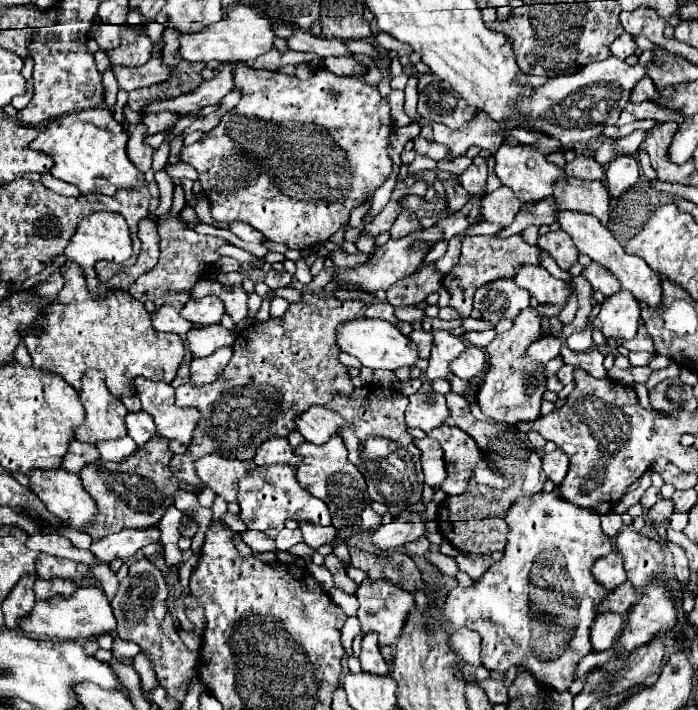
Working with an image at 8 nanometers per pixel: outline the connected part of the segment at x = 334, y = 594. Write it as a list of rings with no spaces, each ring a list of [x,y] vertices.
[[[333,587],[328,592],[332,600],[341,607],[347,616],[355,616],[359,608],[359,602],[355,595],[349,595],[341,589]]]

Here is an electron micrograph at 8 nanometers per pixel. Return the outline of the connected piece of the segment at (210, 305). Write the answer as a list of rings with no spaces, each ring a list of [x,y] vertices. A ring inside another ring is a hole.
[[[207,295],[201,299],[189,299],[185,303],[185,307],[181,309],[181,315],[191,323],[213,325],[213,323],[221,321],[223,311],[225,311],[223,303],[215,295]]]

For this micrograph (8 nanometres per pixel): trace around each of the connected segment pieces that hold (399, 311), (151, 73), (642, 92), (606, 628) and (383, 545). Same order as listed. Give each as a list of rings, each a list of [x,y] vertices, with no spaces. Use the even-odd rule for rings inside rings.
[[[395,307],[395,315],[397,319],[401,321],[407,321],[407,323],[415,323],[415,321],[423,321],[425,313],[419,309],[419,307]]]
[[[153,57],[143,67],[119,67],[119,65],[115,65],[113,73],[115,73],[121,89],[133,91],[133,89],[151,87],[151,85],[167,81],[173,73],[173,67],[167,67],[167,65],[163,65],[161,59]]]
[[[643,77],[641,81],[637,81],[635,89],[631,91],[631,101],[633,103],[643,103],[643,101],[649,101],[653,95],[655,95],[653,81],[649,77]]]
[[[613,613],[599,615],[589,629],[589,639],[591,639],[593,651],[599,653],[599,651],[611,649],[611,645],[615,643],[615,637],[619,637],[619,629],[623,629],[621,615],[613,615]]]
[[[407,513],[375,529],[371,541],[381,551],[393,551],[397,547],[403,547],[407,541],[415,541],[423,533],[425,533],[425,525],[419,513]]]

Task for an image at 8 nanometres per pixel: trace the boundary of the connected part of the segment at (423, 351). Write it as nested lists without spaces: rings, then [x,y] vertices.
[[[413,331],[413,333],[409,335],[409,339],[419,347],[419,359],[429,359],[431,333],[427,333],[427,331]]]

